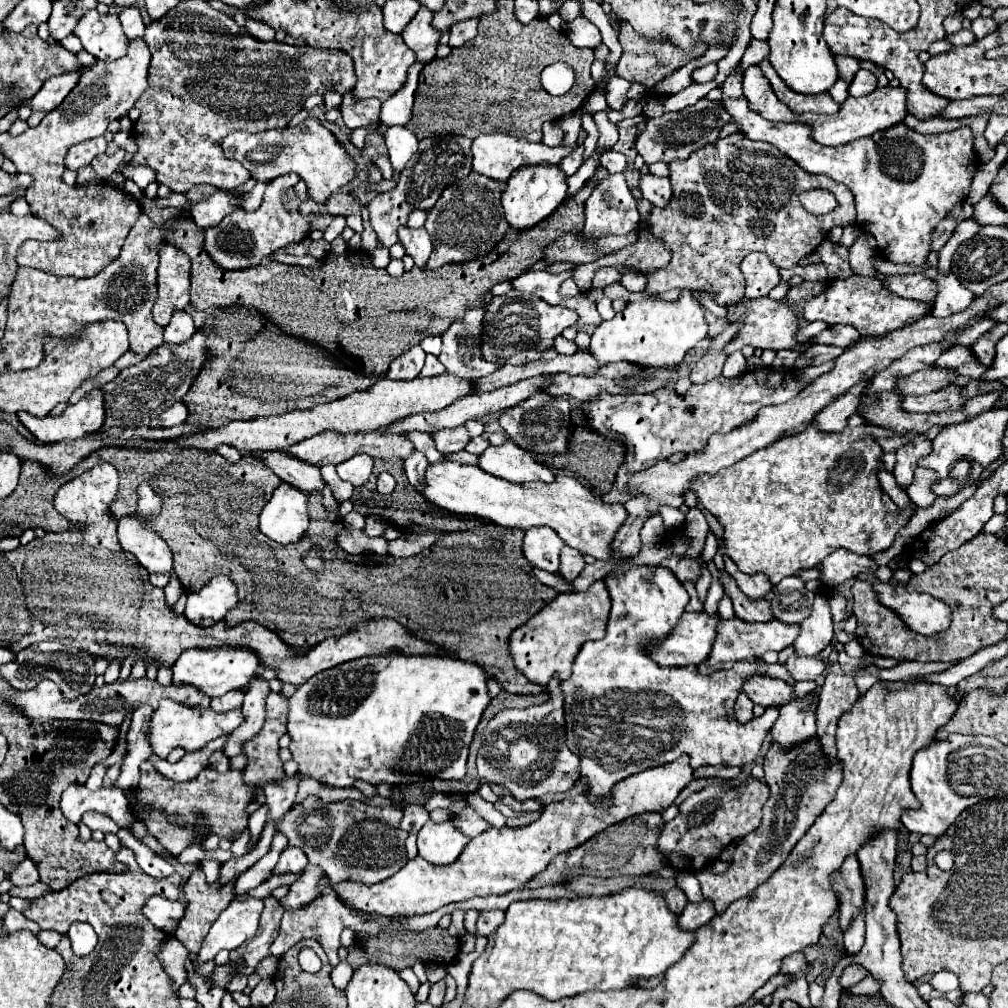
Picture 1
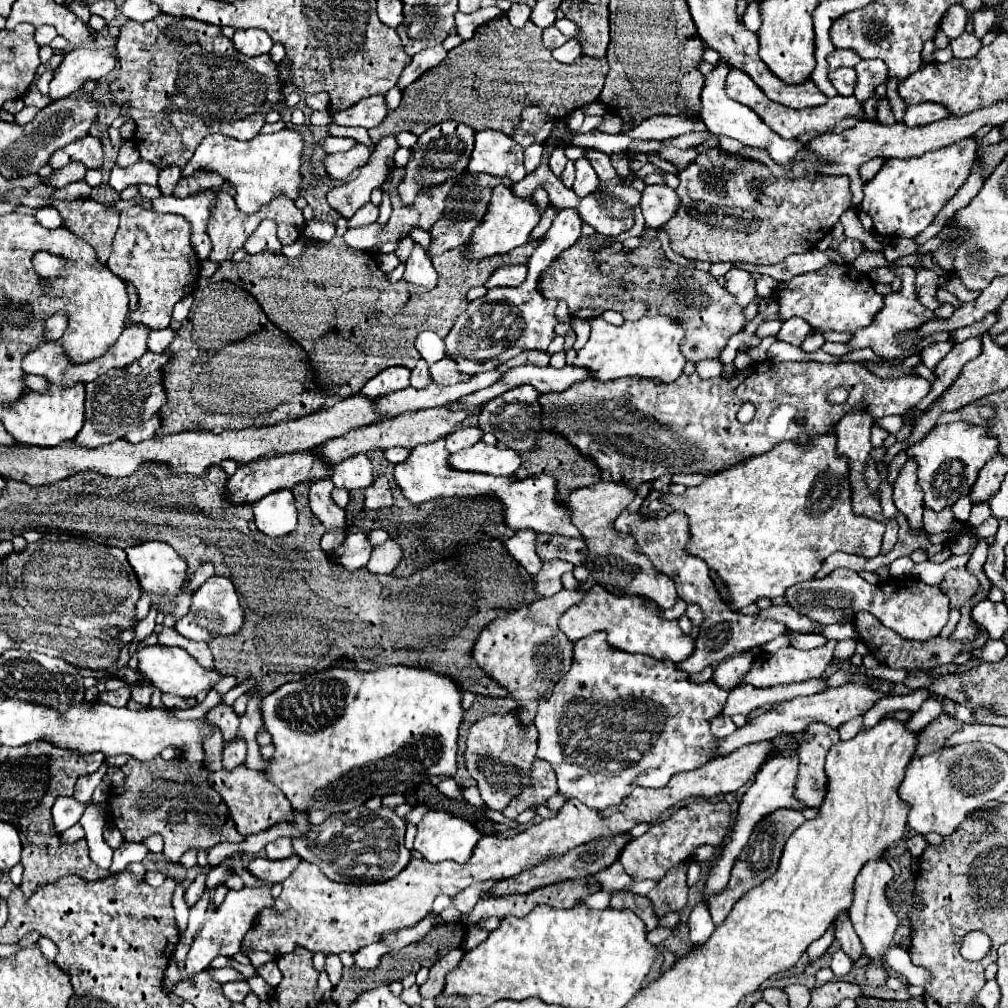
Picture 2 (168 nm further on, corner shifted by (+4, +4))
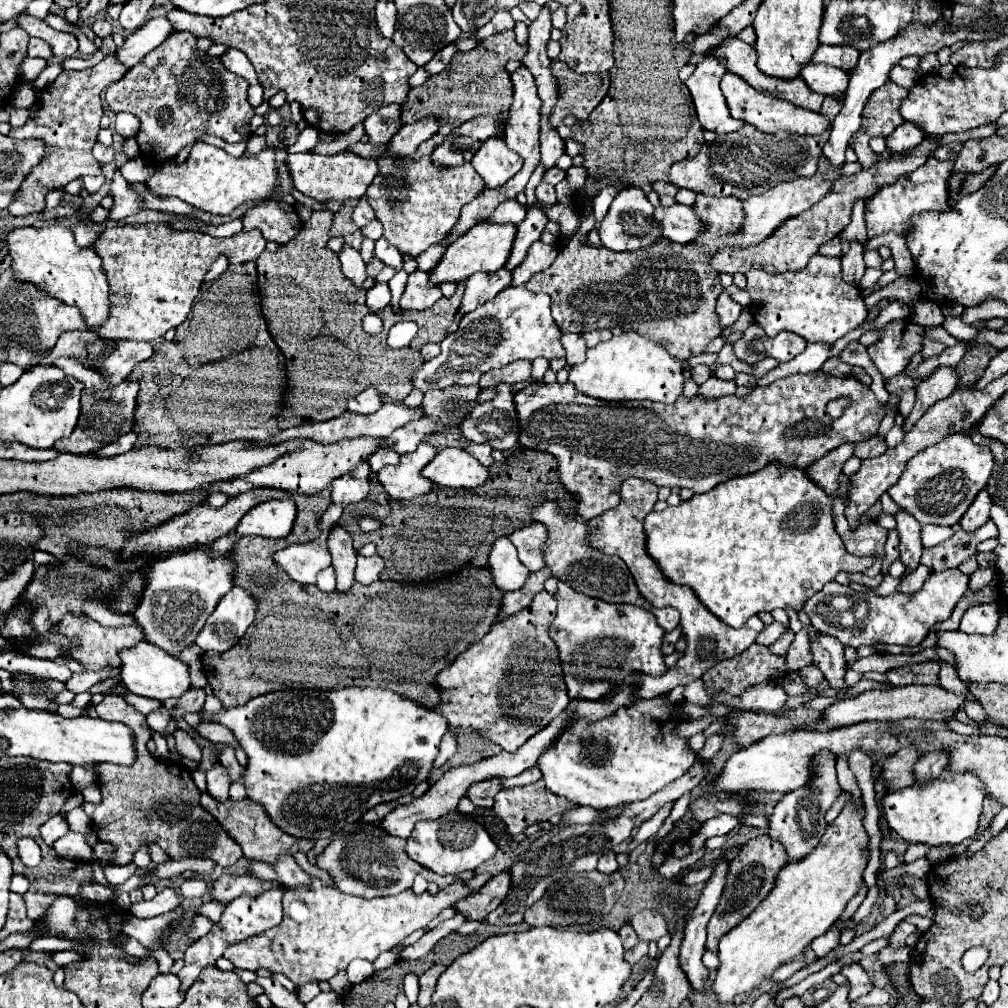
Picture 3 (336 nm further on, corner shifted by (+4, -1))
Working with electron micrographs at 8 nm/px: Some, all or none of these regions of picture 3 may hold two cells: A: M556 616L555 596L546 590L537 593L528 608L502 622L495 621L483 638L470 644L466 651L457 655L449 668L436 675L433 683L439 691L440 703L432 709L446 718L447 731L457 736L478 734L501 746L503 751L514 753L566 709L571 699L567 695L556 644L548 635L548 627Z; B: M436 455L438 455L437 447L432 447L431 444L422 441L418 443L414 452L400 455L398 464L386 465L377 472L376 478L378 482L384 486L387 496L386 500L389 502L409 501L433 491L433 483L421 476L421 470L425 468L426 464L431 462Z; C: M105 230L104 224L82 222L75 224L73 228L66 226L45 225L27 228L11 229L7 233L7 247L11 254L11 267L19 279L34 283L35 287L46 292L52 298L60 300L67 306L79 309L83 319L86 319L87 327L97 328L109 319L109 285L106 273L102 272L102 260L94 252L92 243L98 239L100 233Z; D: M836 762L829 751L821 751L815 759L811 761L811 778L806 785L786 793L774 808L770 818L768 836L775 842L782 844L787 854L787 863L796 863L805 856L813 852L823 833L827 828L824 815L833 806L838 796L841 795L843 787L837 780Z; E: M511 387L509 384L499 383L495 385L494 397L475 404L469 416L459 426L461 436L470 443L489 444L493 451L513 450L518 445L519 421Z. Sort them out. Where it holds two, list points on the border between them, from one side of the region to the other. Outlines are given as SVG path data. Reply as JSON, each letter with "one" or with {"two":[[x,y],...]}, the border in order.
{"A":"one","B":"one","C":{"two":[[72,228],[71,232],[75,241],[80,246],[90,247]]},"D":"one","E":"one"}

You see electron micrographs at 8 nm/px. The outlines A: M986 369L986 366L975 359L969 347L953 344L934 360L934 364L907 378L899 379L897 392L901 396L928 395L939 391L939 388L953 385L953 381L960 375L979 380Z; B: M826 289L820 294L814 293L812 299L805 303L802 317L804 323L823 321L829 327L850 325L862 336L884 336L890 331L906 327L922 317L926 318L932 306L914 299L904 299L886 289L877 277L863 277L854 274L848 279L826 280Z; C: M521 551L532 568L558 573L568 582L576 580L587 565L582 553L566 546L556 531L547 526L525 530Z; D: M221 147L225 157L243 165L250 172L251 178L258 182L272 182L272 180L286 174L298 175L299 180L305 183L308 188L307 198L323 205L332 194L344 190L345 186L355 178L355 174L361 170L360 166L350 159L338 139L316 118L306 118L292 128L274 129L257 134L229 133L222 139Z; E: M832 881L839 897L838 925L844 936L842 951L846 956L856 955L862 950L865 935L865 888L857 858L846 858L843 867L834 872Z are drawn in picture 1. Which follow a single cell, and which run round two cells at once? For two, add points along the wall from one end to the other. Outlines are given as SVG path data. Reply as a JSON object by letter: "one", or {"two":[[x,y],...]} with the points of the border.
{"A":{"two":[[933,364],[940,369],[950,369],[956,376]]},"B":"one","C":{"two":[[565,544],[559,552],[557,572]]},"D":"one","E":{"two":[[862,907],[861,911],[849,924],[849,927],[843,932]]}}

